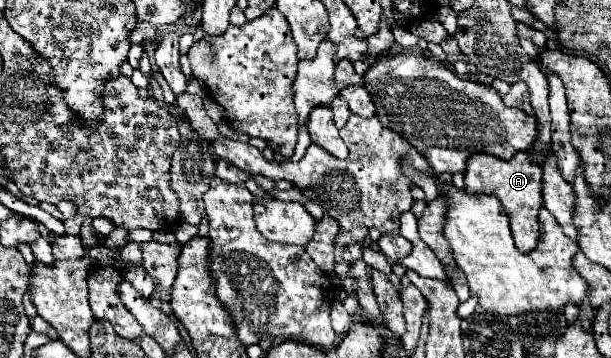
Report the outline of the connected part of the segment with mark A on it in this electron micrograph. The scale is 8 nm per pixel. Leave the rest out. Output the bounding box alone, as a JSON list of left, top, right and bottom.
[465,152,543,252]

